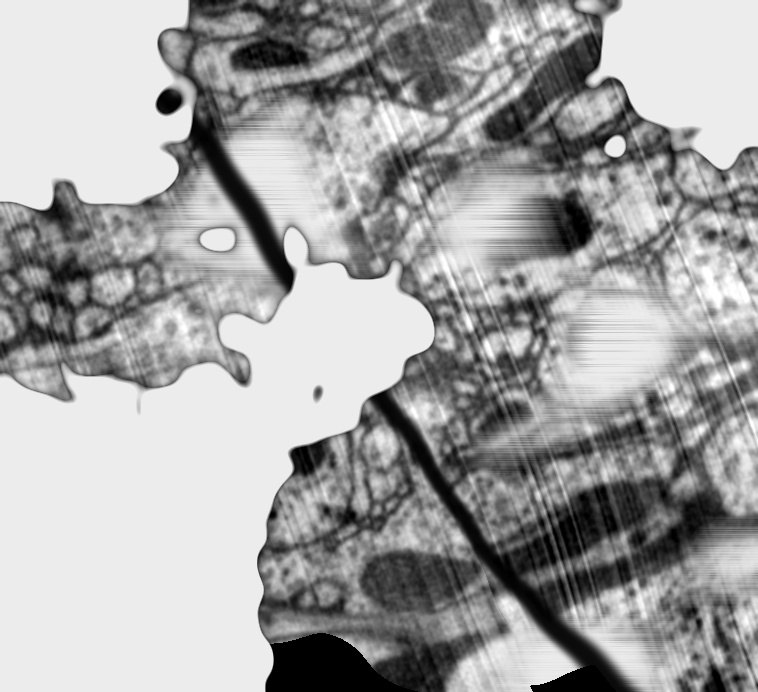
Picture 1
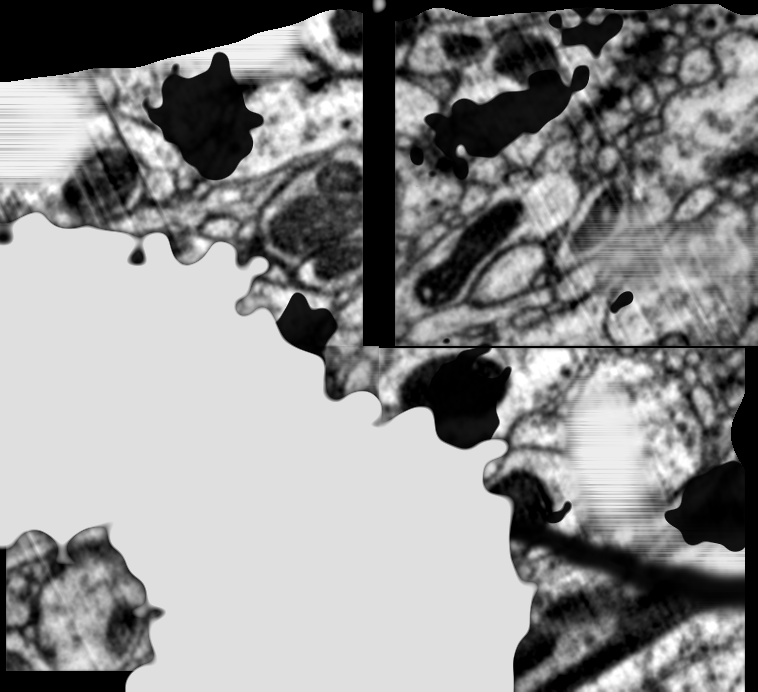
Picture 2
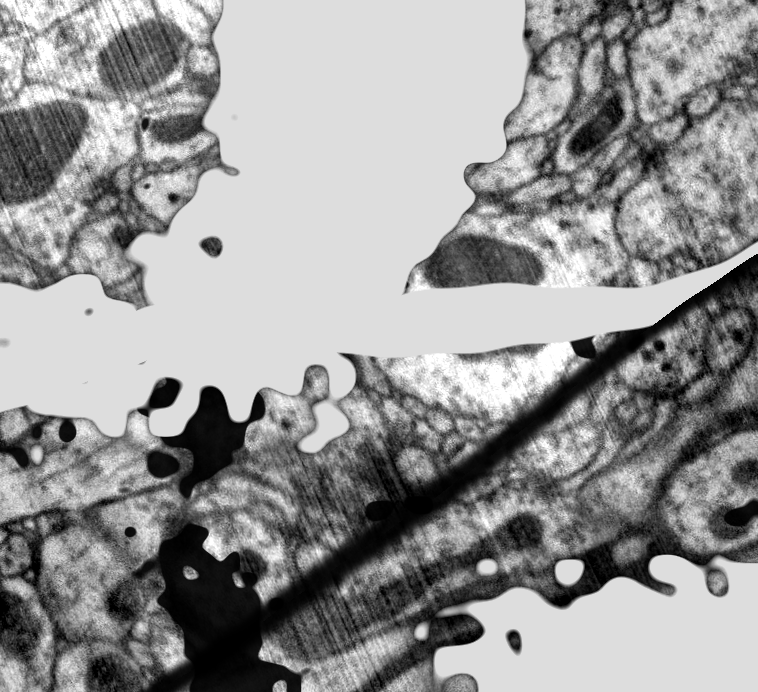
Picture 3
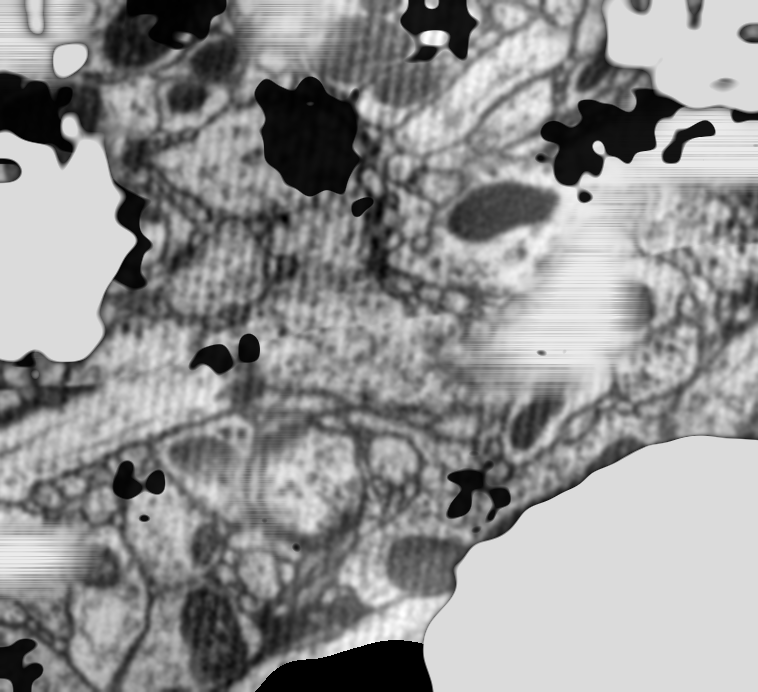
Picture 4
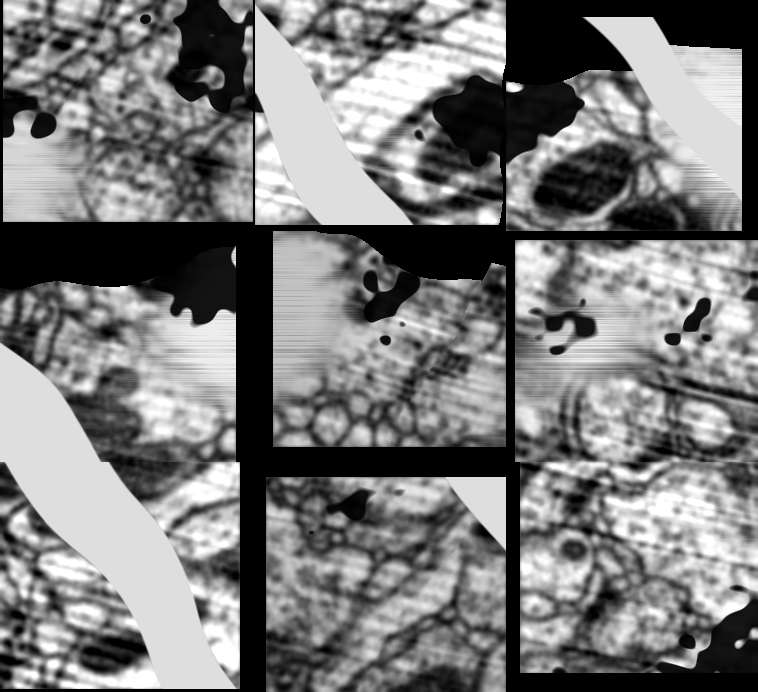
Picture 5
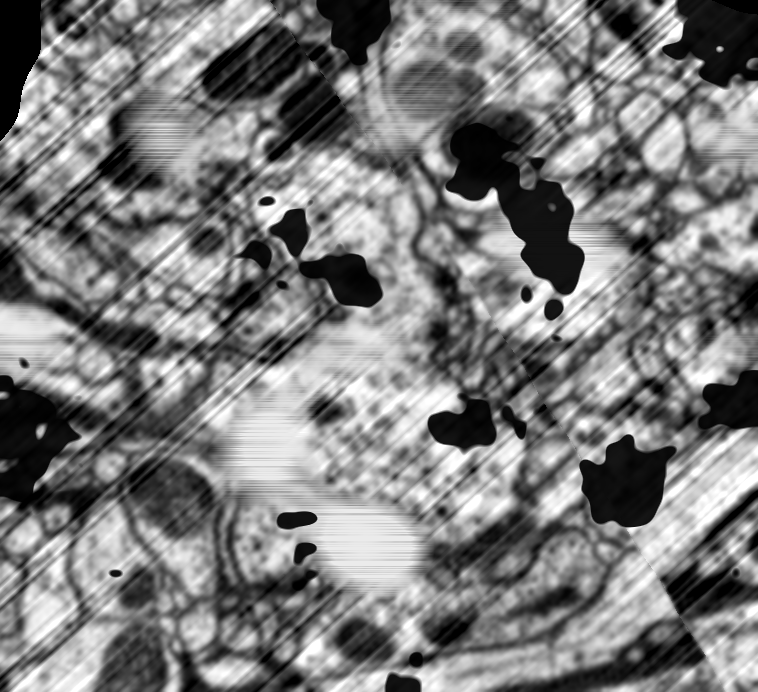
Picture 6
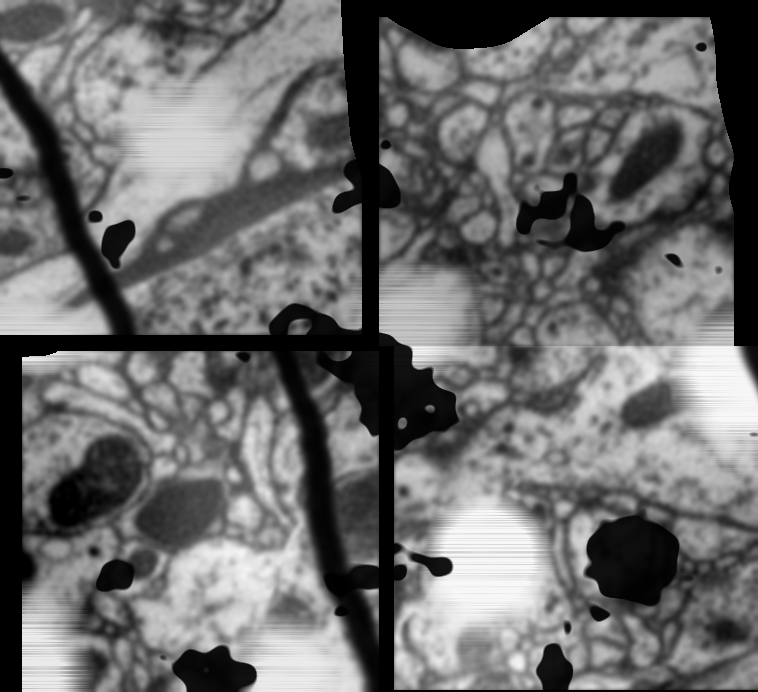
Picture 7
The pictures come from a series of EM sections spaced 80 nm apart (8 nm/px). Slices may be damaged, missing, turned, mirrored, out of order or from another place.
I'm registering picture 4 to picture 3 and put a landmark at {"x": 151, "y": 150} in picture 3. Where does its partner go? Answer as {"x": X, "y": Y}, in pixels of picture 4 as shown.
{"x": 169, "y": 118}

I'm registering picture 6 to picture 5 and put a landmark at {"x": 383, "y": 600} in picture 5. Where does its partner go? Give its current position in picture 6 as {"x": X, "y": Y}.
{"x": 534, "y": 481}

